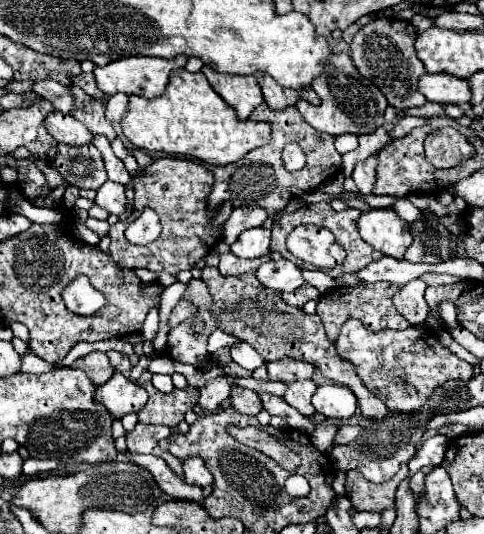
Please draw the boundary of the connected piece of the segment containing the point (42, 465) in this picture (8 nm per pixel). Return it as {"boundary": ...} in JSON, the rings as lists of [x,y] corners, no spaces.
{"boundary":[[[28,458],[24,460],[24,474],[32,476],[36,472],[48,472],[48,470],[54,470],[62,466],[60,460],[38,460],[38,458]]]}

